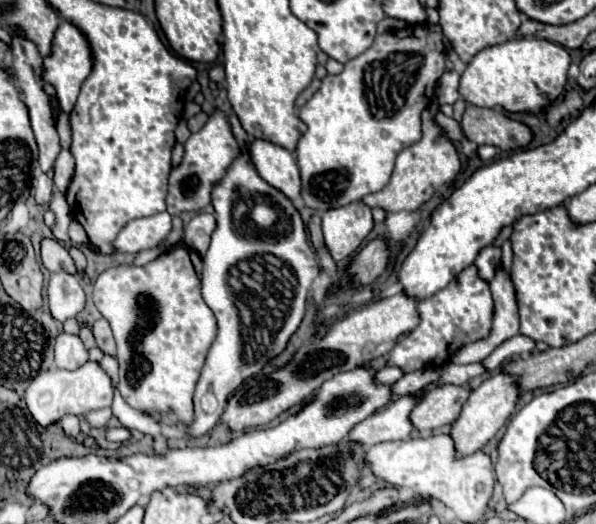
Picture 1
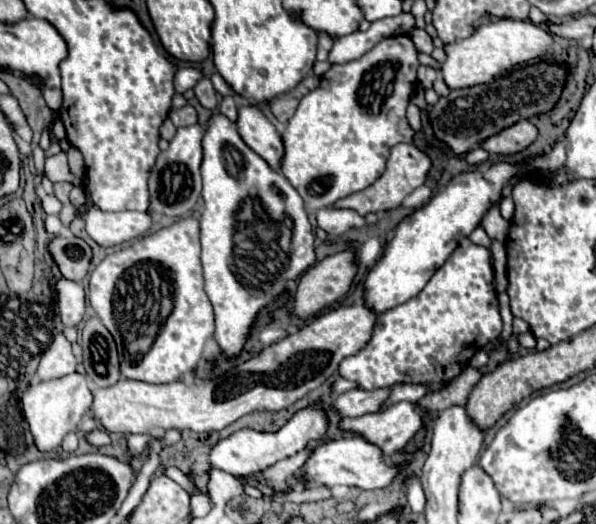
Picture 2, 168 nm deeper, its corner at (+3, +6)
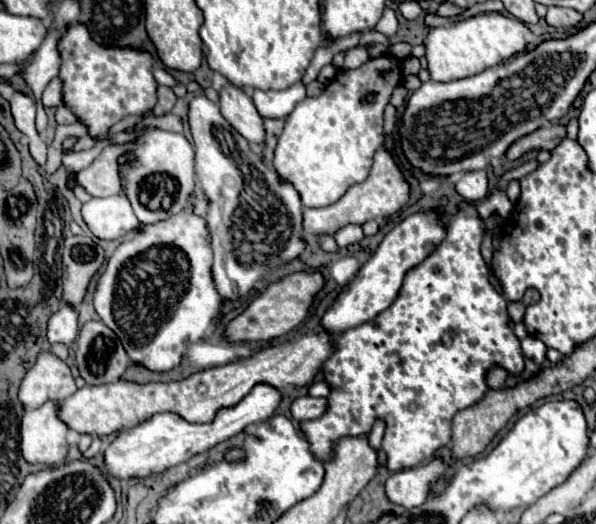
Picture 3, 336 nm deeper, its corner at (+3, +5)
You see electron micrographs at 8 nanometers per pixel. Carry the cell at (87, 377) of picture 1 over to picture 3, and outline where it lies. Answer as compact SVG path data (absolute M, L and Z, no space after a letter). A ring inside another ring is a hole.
M45 401L37 409L25 409L19 427L19 447L29 463L63 465L67 457L69 425L57 417L59 401Z

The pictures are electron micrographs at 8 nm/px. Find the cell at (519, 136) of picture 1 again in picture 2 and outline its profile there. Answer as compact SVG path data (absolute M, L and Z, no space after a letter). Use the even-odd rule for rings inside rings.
M523 120L521 124L515 124L513 128L507 128L505 132L493 136L493 140L485 140L483 148L487 152L495 152L501 156L513 156L525 150L531 142L535 142L535 138L537 128L529 120Z

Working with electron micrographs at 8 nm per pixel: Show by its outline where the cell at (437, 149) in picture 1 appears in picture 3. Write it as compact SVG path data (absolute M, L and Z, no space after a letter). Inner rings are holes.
M379 149L375 153L375 163L373 163L371 175L363 183L349 187L347 193L337 203L323 207L323 209L305 209L303 211L303 227L311 229L315 233L333 235L339 227L345 227L349 223L363 225L365 221L375 219L379 215L389 217L389 215L397 213L409 201L409 191L411 191L411 185L405 181L405 175L403 175L401 167L395 163L393 155L387 149Z

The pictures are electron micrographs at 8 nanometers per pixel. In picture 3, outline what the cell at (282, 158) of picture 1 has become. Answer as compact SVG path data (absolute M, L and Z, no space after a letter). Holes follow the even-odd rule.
M227 85L219 93L223 117L253 145L265 145L263 117L257 113L253 101L235 85Z

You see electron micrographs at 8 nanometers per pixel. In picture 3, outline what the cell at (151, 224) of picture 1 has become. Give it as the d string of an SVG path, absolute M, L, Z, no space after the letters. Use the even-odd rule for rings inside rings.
M121 195L113 197L93 197L91 201L83 203L81 215L89 227L89 231L99 239L121 239L127 233L135 231L139 221L129 205L129 201Z

